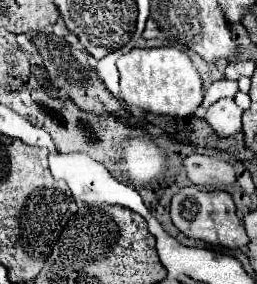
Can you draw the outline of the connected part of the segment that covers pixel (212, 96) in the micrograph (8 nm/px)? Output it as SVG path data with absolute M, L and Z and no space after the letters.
M219 80L219 82L213 82L207 90L205 90L205 98L203 98L203 106L211 106L213 102L217 102L219 98L223 96L235 96L237 94L237 82L235 80Z

